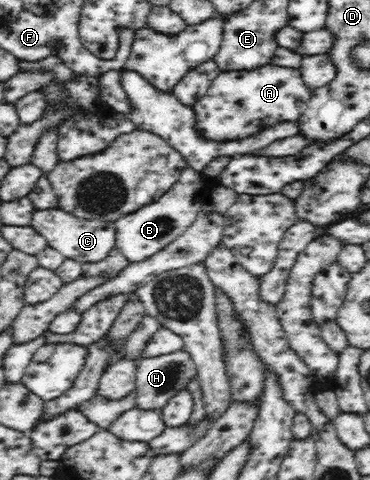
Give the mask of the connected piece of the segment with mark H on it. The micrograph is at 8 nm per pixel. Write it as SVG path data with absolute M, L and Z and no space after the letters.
M183 350L172 354L145 358L136 361L136 407L141 410L162 409L173 395L179 390L187 388L187 384L198 375L197 365L192 360L192 355Z

